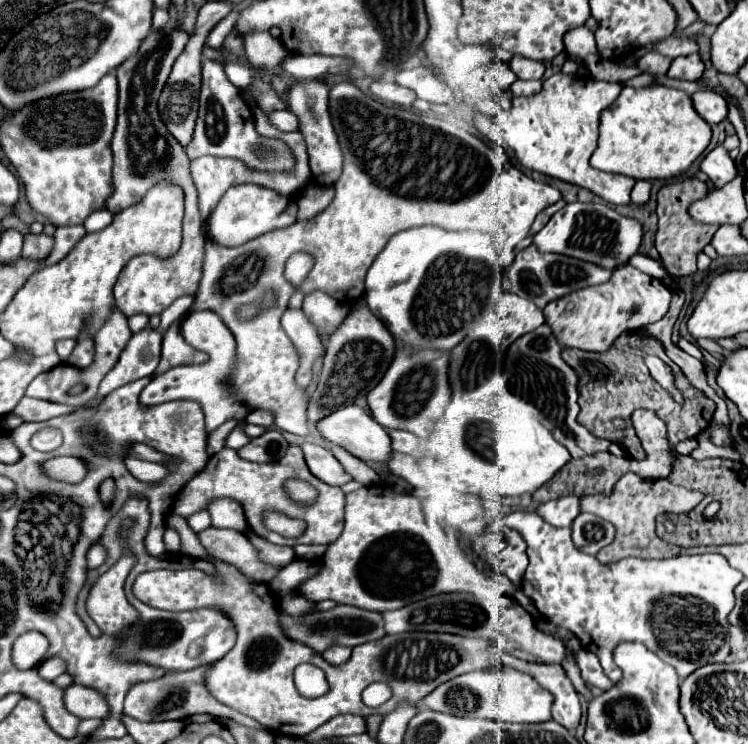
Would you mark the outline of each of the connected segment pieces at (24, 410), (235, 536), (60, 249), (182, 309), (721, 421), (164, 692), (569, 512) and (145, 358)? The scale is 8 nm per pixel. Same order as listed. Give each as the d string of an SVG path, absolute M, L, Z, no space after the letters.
M22 398L10 414L22 418L24 422L40 422L40 420L50 420L54 416L62 416L72 410L76 410L76 406L54 404L54 402L46 402L46 400L34 400L34 398Z
M210 526L198 532L198 540L212 558L232 564L240 574L248 576L254 582L270 582L278 574L278 570L268 570L268 566L260 566L260 560L256 558L256 548L248 542L244 534L236 530Z
M60 226L56 228L56 234L54 234L54 248L52 252L48 254L48 258L44 260L44 266L52 266L52 264L58 263L66 254L74 248L74 244L86 234L84 226Z
M186 294L186 296L180 296L178 300L174 300L172 302L172 306L168 306L162 314L160 314L160 318L162 318L162 322L160 322L160 328L162 328L162 332L172 324L172 322L176 322L176 320L180 320L182 316L186 316L188 312L190 312L190 306L192 306L192 302L194 302L194 296L190 296L190 294Z
M716 394L714 396L714 402L716 402L716 414L714 414L714 424L716 426L730 426L730 418L728 418L728 410L726 410L726 402Z
M204 664L198 668L192 668L188 672L170 672L162 678L156 680L146 680L146 682L136 682L134 686L130 686L126 698L124 698L124 714L140 720L140 722L162 722L162 720L182 720L194 714L210 714L214 718L220 720L234 720L240 722L244 726L256 728L256 720L250 716L244 716L236 710L232 710L230 706L224 706L222 702L218 702L212 694L208 694L206 690L206 680L204 674L210 670L212 664Z
M562 496L540 504L536 512L552 526L570 526L572 520L580 514L580 506L576 496Z
M144 328L142 332L134 334L126 348L120 354L118 364L106 374L98 388L98 396L106 396L112 390L140 380L144 376L152 376L160 362L160 348L162 348L162 332Z

